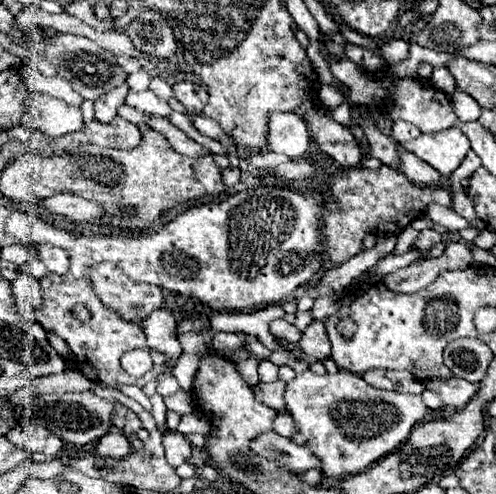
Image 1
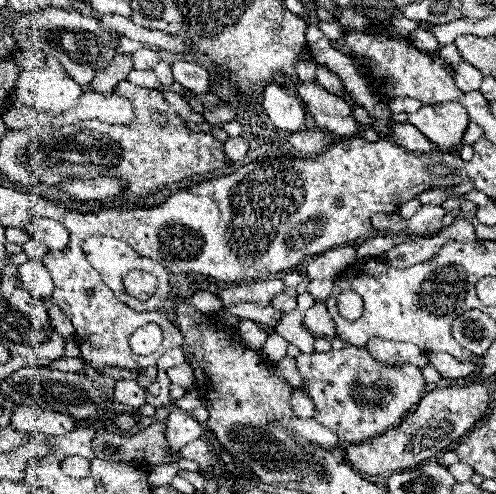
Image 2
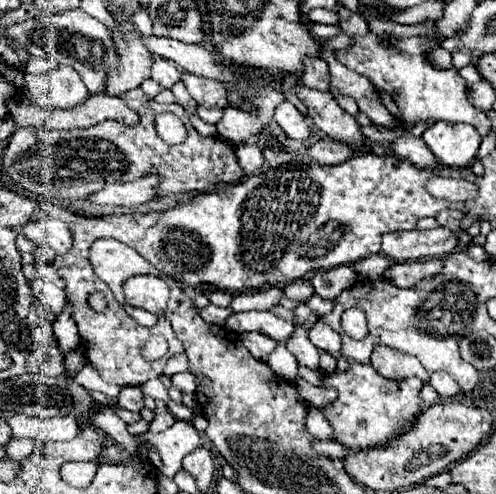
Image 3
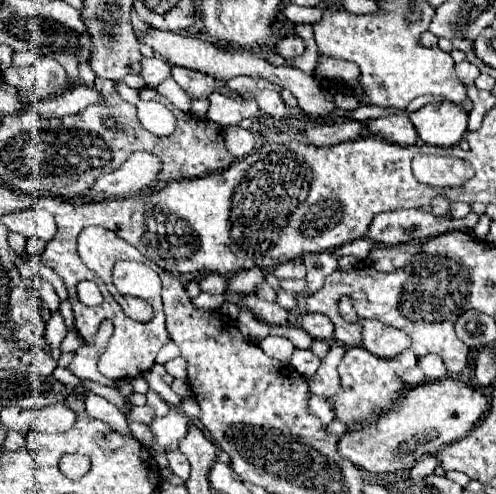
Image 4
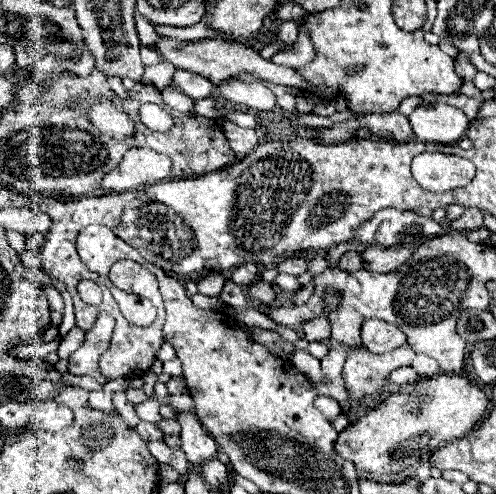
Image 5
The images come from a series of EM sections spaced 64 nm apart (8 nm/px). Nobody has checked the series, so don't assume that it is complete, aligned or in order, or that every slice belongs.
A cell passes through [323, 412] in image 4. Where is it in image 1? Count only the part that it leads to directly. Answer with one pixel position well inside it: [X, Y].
[284, 426]

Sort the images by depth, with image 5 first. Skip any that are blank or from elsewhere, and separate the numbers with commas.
5, 4, 3, 2, 1

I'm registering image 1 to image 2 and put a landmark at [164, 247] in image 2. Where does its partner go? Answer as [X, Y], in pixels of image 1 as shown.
[159, 268]

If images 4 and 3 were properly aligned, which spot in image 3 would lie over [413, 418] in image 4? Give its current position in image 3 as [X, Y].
[417, 436]

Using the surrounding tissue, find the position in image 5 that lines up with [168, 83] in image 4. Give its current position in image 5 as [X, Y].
[168, 83]

